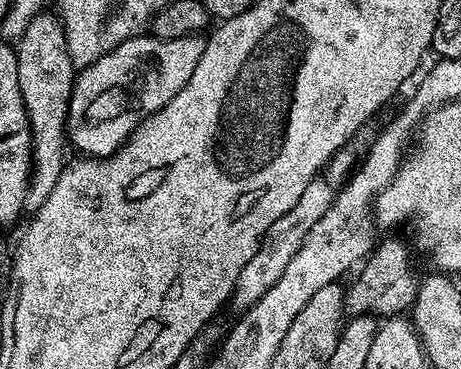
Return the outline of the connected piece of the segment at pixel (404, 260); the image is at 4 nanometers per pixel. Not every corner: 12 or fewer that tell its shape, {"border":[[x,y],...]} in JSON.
{"border":[[385,240],[348,285],[350,317],[408,313],[419,277],[411,248]]}

